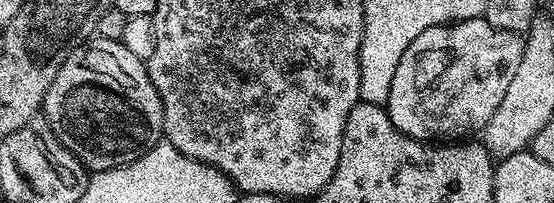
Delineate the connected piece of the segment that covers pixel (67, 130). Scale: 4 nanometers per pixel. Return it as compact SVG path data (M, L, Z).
M96 35L79 45L66 63L58 67L58 75L54 75L54 83L50 83L42 106L42 115L48 120L58 143L62 143L62 147L73 153L92 173L129 165L157 145L164 132L162 99L150 79L145 58L124 44L123 40L111 41Z

